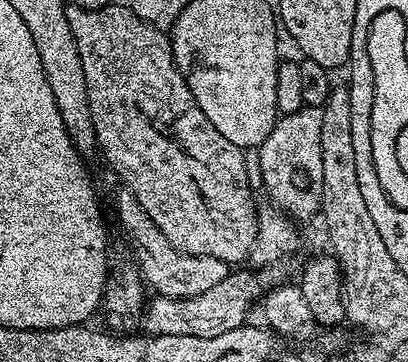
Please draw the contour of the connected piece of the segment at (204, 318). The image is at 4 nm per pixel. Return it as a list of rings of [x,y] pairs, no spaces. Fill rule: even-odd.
[[[270,265],[260,269],[249,269],[246,275],[230,273],[219,285],[207,289],[207,293],[199,293],[199,297],[150,298],[143,311],[144,334],[171,337],[219,337],[219,333],[231,333],[231,329],[242,326],[248,320],[245,318],[249,315],[249,302],[257,298],[260,300],[262,296],[273,290],[278,282],[277,270],[276,266]]]

